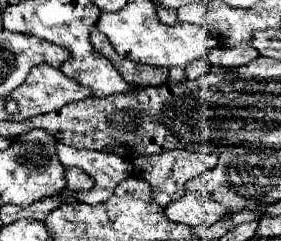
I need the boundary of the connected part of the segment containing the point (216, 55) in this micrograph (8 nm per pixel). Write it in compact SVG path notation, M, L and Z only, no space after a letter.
M249 44L237 46L217 46L210 50L210 63L212 66L224 66L224 68L236 68L240 64L246 64L259 56L258 52Z

